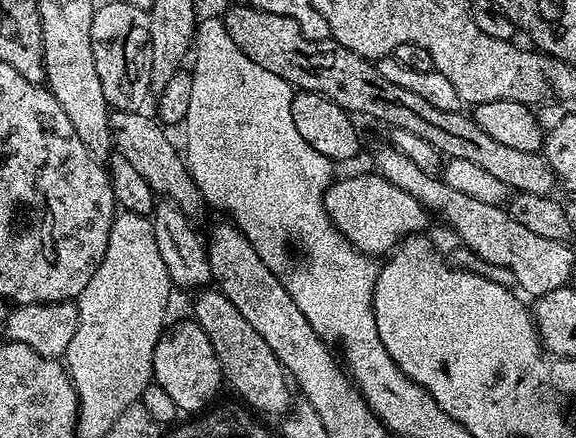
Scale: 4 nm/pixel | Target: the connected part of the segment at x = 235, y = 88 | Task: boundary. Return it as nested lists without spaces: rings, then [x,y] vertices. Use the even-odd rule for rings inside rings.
[[[220,16],[209,17],[206,21],[204,18],[198,24],[195,34],[195,52],[191,57],[191,65],[192,61],[191,104],[187,107],[187,115],[183,122],[183,130],[185,129],[183,156],[185,166],[188,167],[189,174],[193,176],[193,182],[199,187],[202,197],[205,198],[210,206],[214,205],[215,208],[229,213],[228,220],[236,225],[237,230],[249,240],[251,247],[255,247],[259,259],[263,259],[263,263],[267,263],[267,267],[277,277],[283,278],[287,295],[291,295],[291,299],[295,299],[295,307],[299,307],[299,311],[303,311],[303,319],[307,319],[307,323],[311,323],[311,327],[317,332],[318,337],[326,343],[338,341],[341,344],[341,349],[345,352],[346,362],[344,361],[344,364],[347,366],[348,372],[351,374],[357,388],[361,390],[361,396],[364,397],[365,402],[371,406],[378,417],[382,419],[388,418],[389,404],[393,401],[393,393],[414,392],[415,386],[402,373],[401,368],[394,363],[391,355],[387,355],[387,347],[383,347],[383,343],[379,339],[379,331],[375,327],[373,292],[375,291],[375,283],[377,282],[377,274],[379,272],[378,262],[373,262],[376,260],[370,254],[361,253],[357,250],[337,230],[333,225],[333,221],[327,215],[325,210],[325,193],[335,180],[335,174],[333,174],[335,165],[334,162],[327,160],[323,155],[319,155],[319,151],[315,151],[315,147],[311,147],[311,143],[306,143],[303,135],[299,135],[299,131],[295,127],[295,118],[291,116],[291,99],[295,92],[293,86],[288,85],[283,79],[279,79],[279,75],[271,75],[271,71],[266,71],[263,67],[259,67],[259,63],[247,59],[247,55],[243,55],[243,51],[239,51],[239,47],[235,47],[234,41],[231,40],[231,35],[227,35],[227,27]],[[289,241],[294,241],[297,244],[297,253],[301,256],[298,261],[289,262]]]

